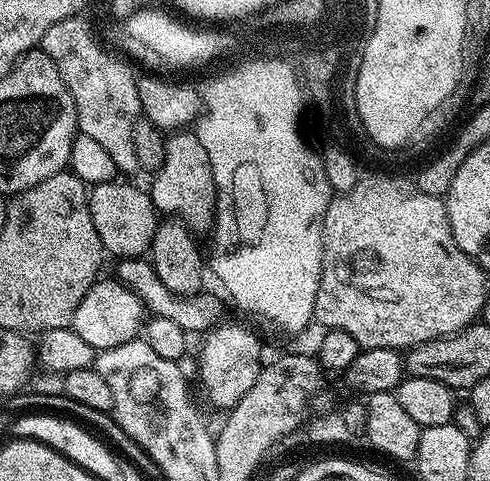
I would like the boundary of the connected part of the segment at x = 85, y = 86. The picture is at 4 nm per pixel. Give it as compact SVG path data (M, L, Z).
M79 16L66 18L62 22L54 22L54 26L46 30L46 34L40 39L39 47L52 59L54 66L58 66L58 74L62 74L66 90L70 90L74 98L77 129L83 135L96 139L109 152L110 158L114 158L117 173L139 173L141 169L133 143L134 122L142 116L136 85L138 76L137 73L132 73L133 65L123 55L105 47L101 37L97 33L96 37L92 31L94 31L93 25L82 22Z

